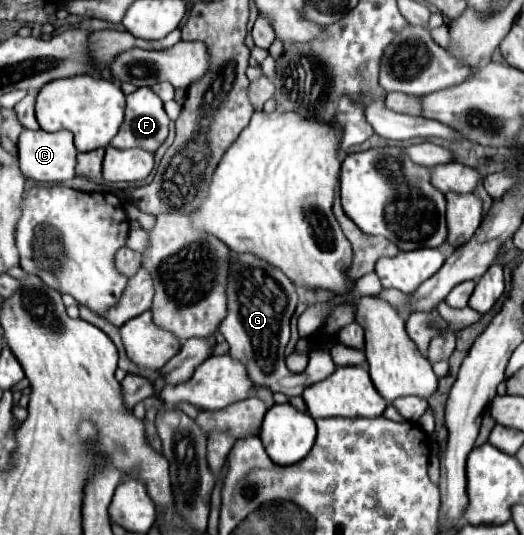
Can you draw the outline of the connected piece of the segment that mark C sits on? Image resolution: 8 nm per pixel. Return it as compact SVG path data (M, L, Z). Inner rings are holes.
M23 130L17 142L19 148L19 164L25 178L33 178L39 182L63 182L75 178L77 150L73 146L71 132L45 132L45 130Z

